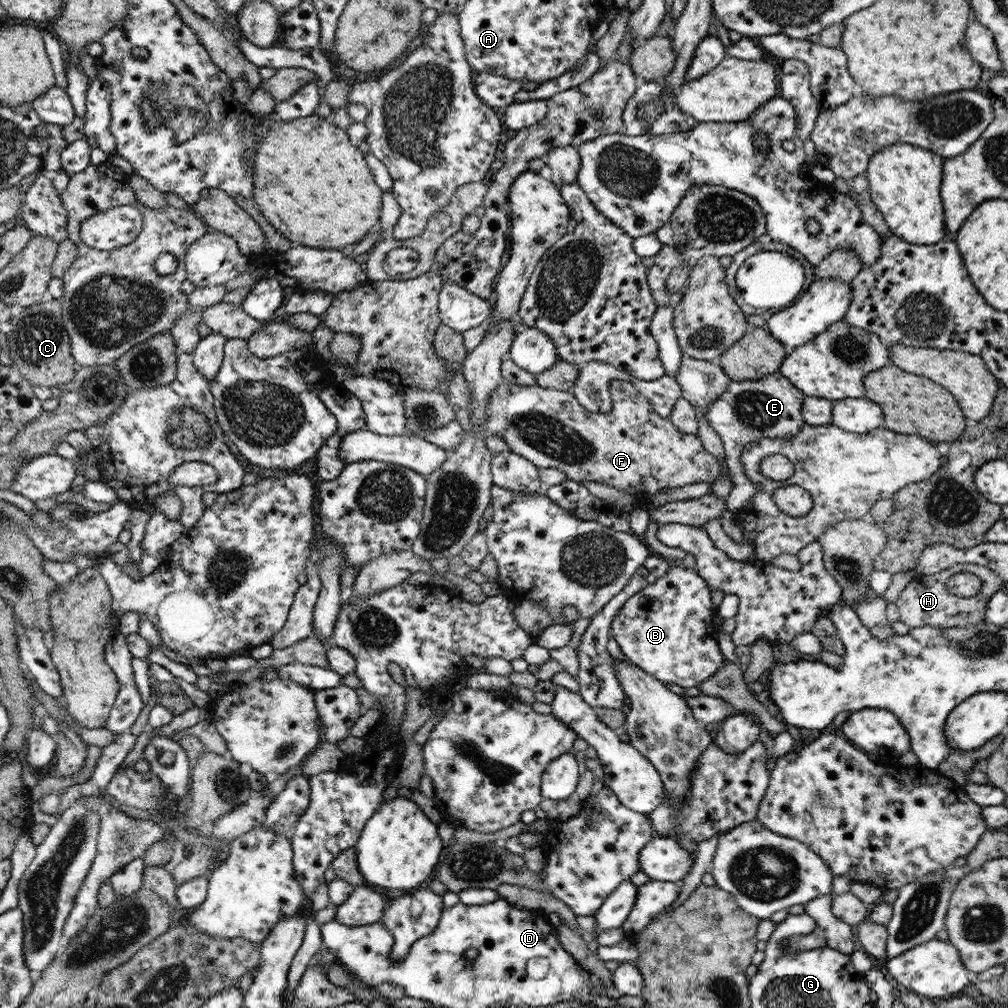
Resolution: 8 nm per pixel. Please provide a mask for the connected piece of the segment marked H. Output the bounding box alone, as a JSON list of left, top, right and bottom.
[895,564,1004,628]

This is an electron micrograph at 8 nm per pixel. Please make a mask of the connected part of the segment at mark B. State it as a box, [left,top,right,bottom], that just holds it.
[609,563,725,689]

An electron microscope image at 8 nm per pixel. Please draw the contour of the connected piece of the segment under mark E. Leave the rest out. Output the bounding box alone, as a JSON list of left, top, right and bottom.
[704,372,806,511]

